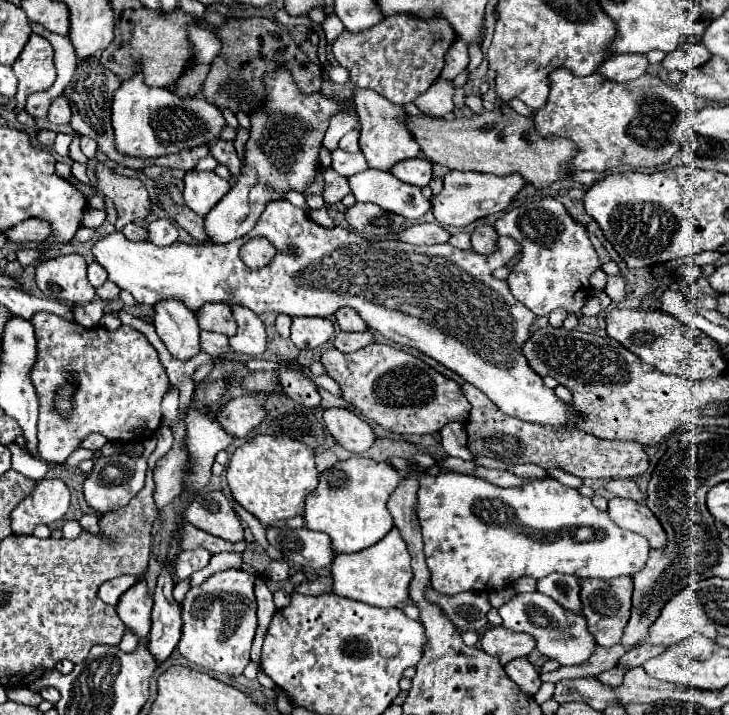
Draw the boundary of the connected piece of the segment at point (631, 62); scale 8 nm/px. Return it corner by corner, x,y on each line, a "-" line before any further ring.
627,54
627,56
613,56
599,66
599,74
613,82
629,82
637,80
647,74
649,60
643,54

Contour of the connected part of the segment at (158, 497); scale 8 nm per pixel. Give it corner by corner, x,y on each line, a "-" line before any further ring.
179,410
179,422
169,424
169,428
175,434
173,448
155,464
153,468
153,478
155,478
155,490
153,490
153,500
157,510
161,512
167,504
173,502
173,498
181,492
181,476
183,476
183,466
185,466
185,450
183,450
183,438
185,438
185,410

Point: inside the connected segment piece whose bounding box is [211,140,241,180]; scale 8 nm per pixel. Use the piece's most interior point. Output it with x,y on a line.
223,151

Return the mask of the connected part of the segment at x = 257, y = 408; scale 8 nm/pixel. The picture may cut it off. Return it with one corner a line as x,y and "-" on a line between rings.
239,396
221,408
219,422
235,438
247,438
249,432
265,420
265,416
267,410
253,396

